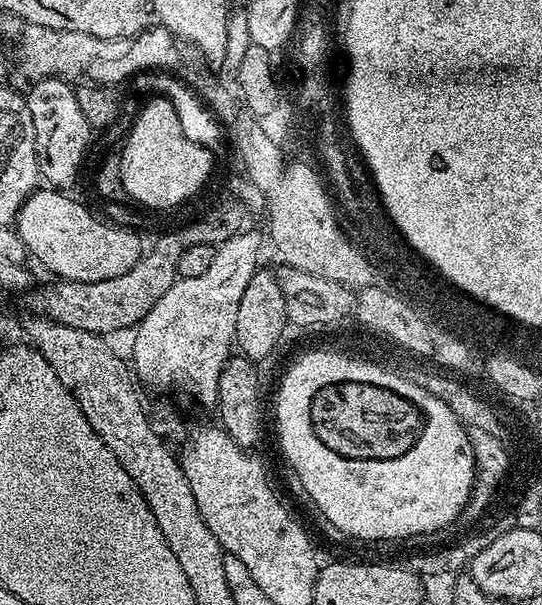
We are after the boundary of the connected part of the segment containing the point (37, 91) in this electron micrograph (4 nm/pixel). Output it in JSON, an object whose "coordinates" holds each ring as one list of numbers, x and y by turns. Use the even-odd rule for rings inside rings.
{"coordinates":[[41,78,32,86,35,87,26,91,25,97,33,116,35,151,42,181,55,188,71,188,67,186,74,184,93,137,91,125,85,120,85,112,77,102,76,87,72,83,63,78]]}

